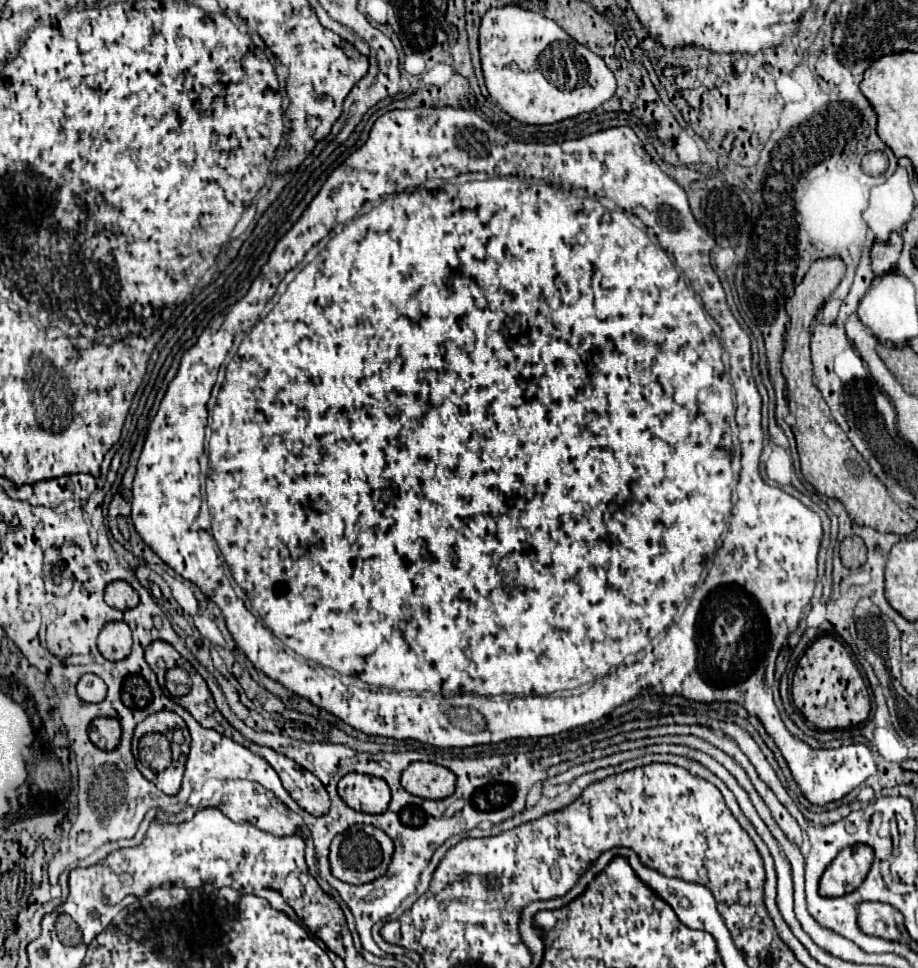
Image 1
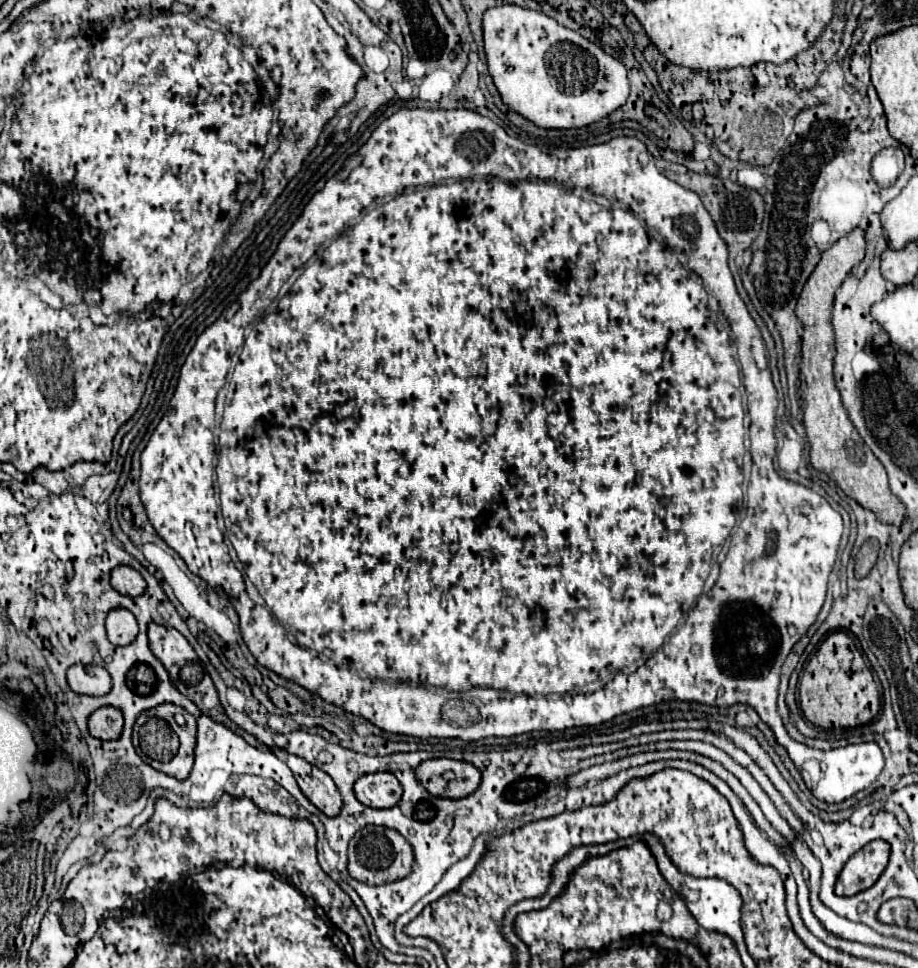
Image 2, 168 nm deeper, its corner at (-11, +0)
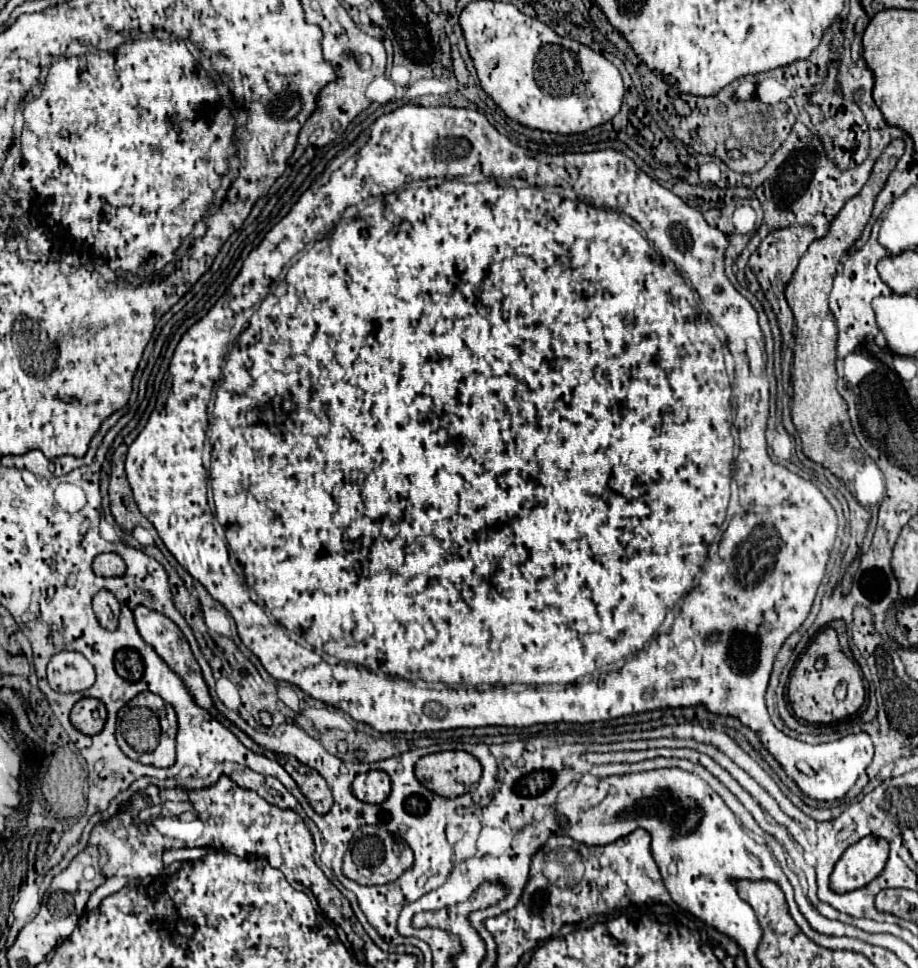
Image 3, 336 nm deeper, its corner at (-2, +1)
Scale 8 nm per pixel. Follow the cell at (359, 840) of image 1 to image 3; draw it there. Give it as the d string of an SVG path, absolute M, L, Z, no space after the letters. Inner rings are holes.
M364 825L354 833L350 841L350 847L344 855L342 871L348 879L360 885L384 885L396 881L406 869L412 867L412 863L414 863L414 853L404 839L376 825Z

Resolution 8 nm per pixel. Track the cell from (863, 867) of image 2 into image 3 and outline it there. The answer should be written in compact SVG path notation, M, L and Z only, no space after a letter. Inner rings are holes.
M874 835L862 837L858 843L850 845L836 863L830 877L830 889L836 893L860 889L882 873L886 861L888 841Z

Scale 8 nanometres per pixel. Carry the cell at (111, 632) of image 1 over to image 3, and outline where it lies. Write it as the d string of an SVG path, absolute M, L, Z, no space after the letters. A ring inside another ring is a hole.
M102 589L92 599L94 613L104 629L116 629L118 627L118 615L120 615L120 603L114 597L114 593Z

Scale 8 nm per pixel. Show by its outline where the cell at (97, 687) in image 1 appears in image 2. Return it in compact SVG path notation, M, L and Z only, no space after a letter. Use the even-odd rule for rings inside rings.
M71 666L67 670L71 690L87 696L105 696L111 690L111 676L103 666Z

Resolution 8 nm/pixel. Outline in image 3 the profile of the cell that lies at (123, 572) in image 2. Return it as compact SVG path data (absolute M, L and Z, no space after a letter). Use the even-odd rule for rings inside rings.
M100 553L94 557L92 569L100 577L118 577L126 571L126 565L118 553Z

